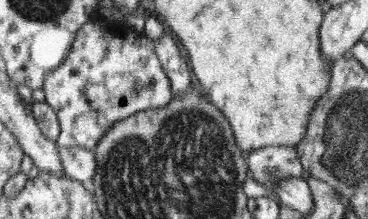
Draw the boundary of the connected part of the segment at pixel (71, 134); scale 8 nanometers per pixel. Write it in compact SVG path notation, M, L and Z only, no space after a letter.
M111 18L82 26L68 58L46 75L42 90L60 125L57 146L93 150L114 123L140 111L164 108L173 100L172 82L162 68L155 42Z

